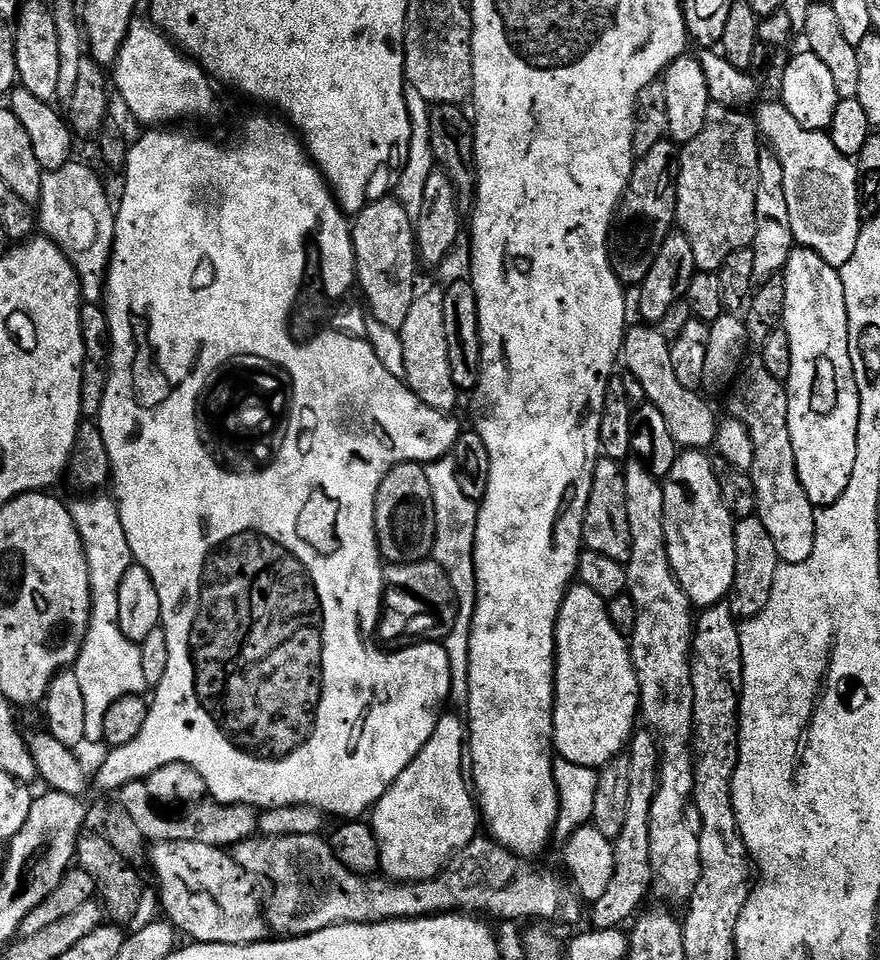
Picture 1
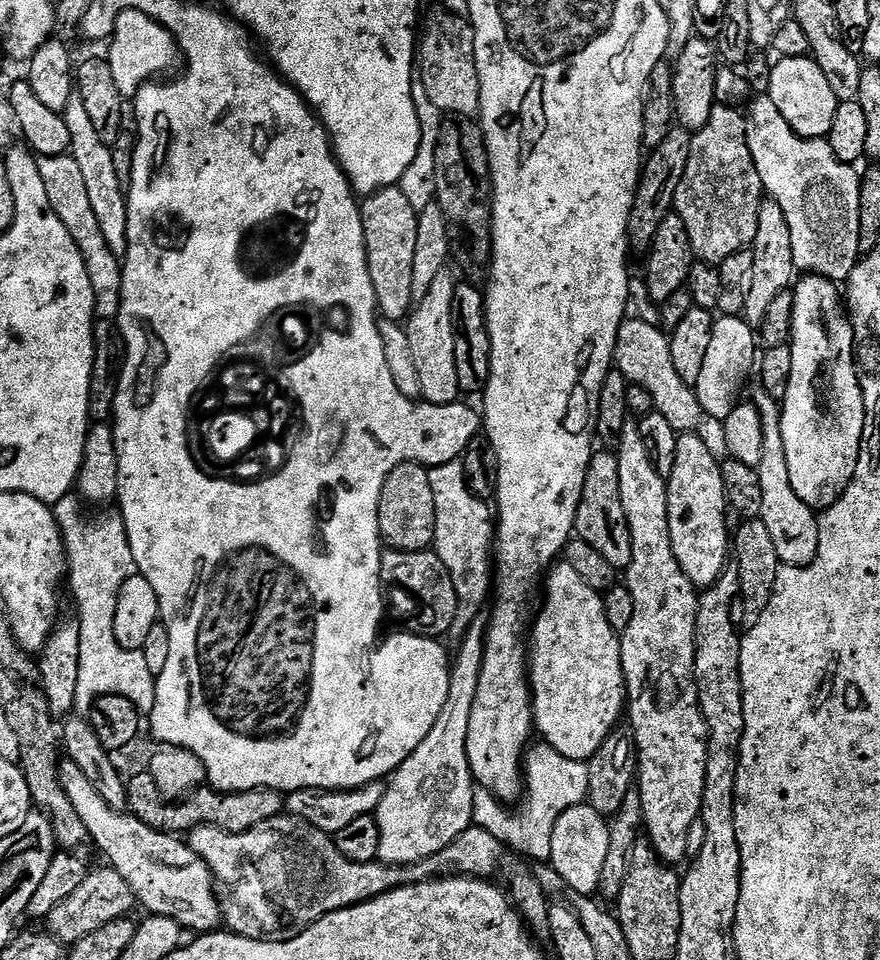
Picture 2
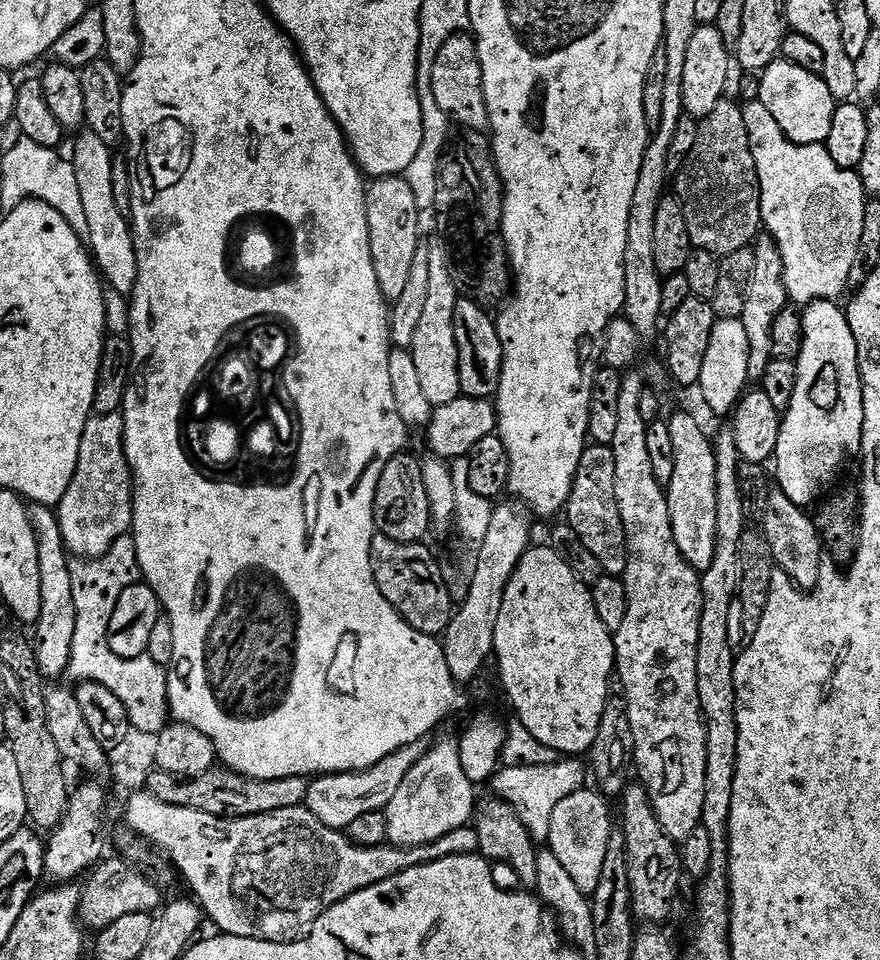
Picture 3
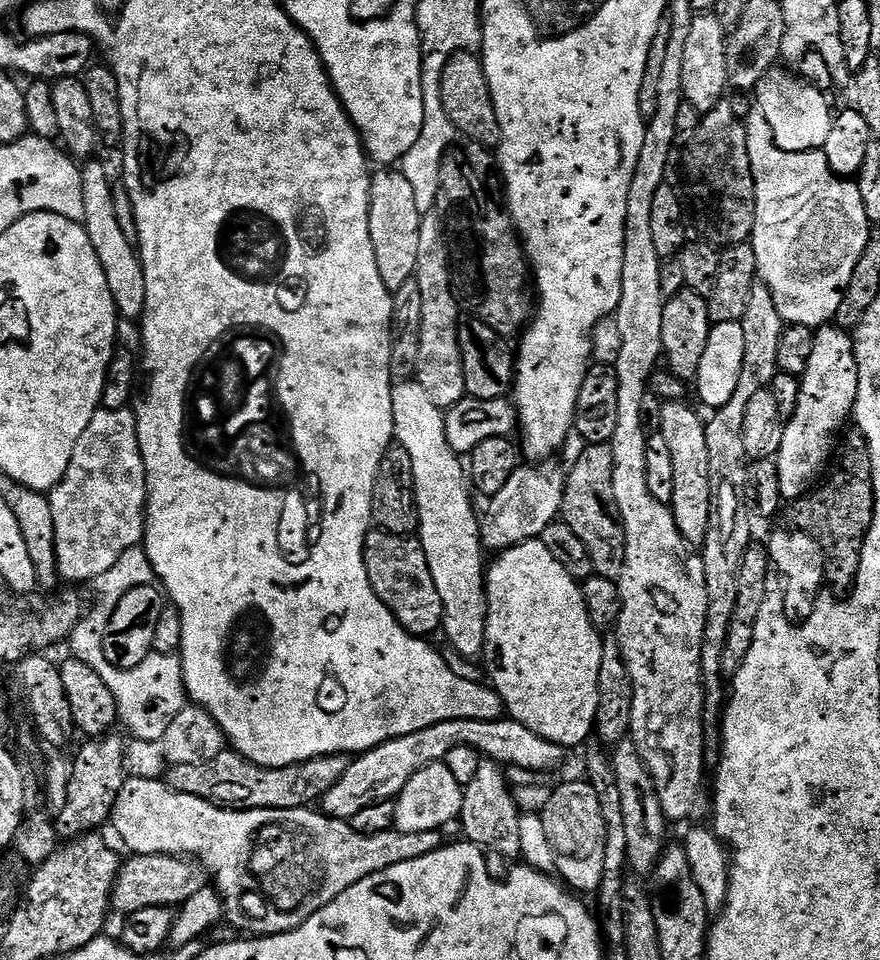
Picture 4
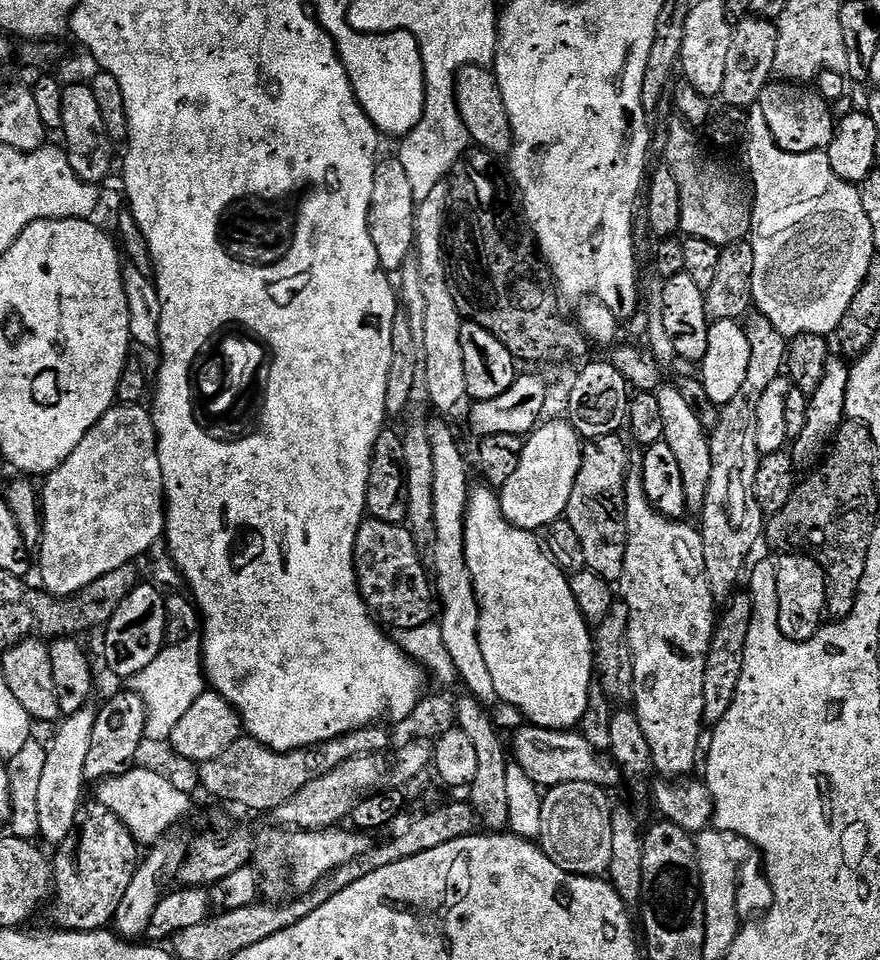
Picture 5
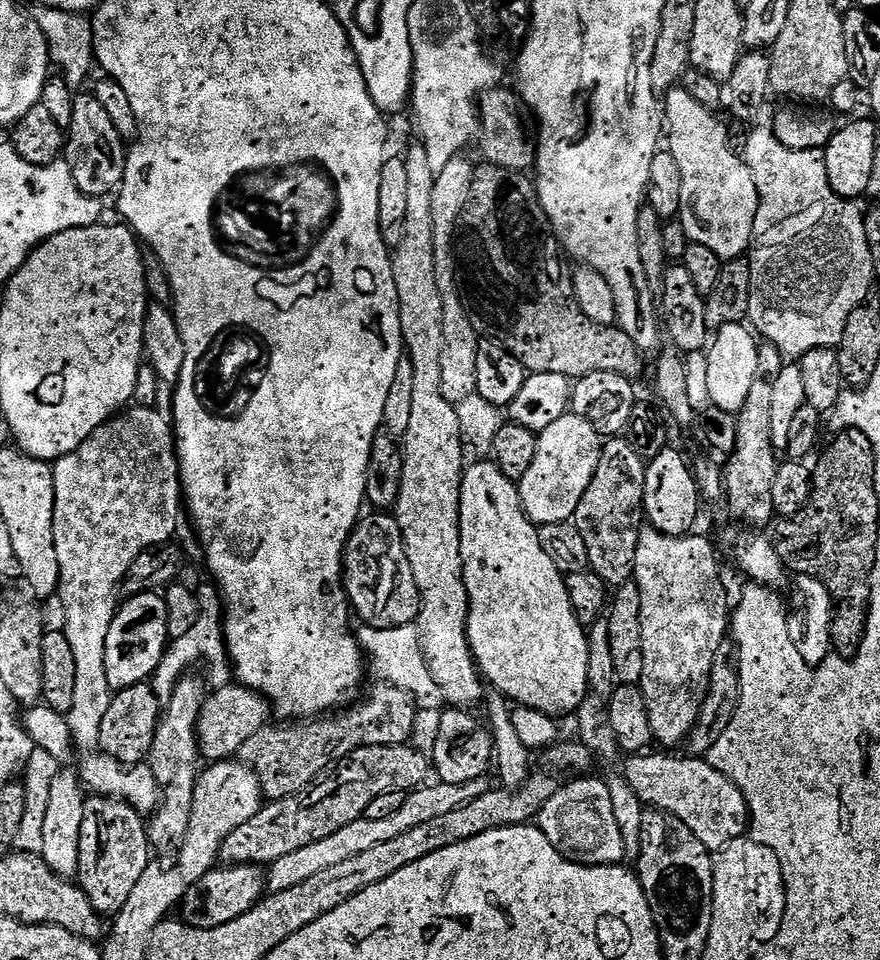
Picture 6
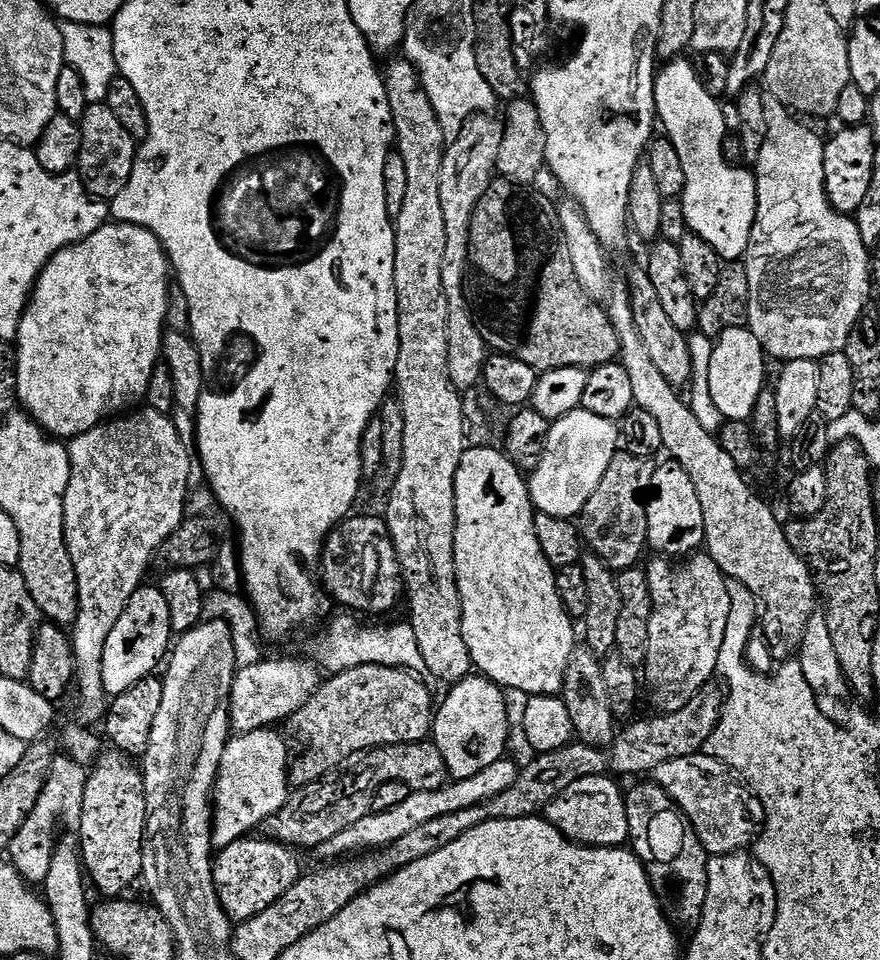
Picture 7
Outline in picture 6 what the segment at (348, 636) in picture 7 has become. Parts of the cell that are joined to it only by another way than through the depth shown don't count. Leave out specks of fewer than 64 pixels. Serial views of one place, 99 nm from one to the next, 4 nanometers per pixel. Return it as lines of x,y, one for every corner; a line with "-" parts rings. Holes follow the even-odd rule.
415,623
388,628
376,628
364,624
356,633
361,651
364,652
369,664
369,673
371,675
373,673
379,683
390,683
406,690
415,698
419,708
440,710
445,705
442,690
434,682
426,666
425,656
421,650
420,634

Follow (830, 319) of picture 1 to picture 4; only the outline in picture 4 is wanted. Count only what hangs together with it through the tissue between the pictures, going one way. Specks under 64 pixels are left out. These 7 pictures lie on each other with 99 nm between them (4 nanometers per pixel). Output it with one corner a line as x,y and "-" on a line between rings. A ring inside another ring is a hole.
825,326
819,329
814,338
814,350
810,353
810,366
806,366
800,380
798,410
794,410
794,414
786,421
782,434
782,446
774,457
778,466
780,494
785,501
796,500
821,479
822,473
829,467
833,459
838,437
845,431
844,423
847,420
849,423
853,419
857,394
858,366
856,365
856,346
853,337
839,326

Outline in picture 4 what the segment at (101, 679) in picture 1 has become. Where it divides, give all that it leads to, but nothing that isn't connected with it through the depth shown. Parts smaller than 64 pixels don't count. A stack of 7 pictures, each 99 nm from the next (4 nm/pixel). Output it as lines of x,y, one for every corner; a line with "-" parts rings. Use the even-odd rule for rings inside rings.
137,546
126,550
106,574
102,574
97,580
91,581
90,588
96,597
85,611
84,616
74,626
70,637
72,644
71,655
77,660
86,662
90,670
94,670
110,686
110,694
116,699
116,711
122,724
125,724
132,736
137,740
163,741
166,730
170,730
170,722
182,714
185,705
155,704
152,700
180,700
188,696
187,684
184,681
184,670
176,658
149,658
138,662
133,668
116,668
106,658
104,653
104,634
108,630
108,623
122,599
125,592
134,590
143,584
156,584
156,571
150,566
150,558
145,554
143,547

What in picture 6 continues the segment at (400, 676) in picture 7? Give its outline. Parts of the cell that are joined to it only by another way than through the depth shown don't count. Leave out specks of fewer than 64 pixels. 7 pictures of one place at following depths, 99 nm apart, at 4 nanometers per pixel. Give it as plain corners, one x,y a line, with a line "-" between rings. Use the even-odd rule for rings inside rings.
376,682
373,685
364,704
357,708
349,707
335,714
324,714
319,719
288,722
283,725
285,728
265,726
246,738
238,753
239,759
255,772
260,779
260,791
269,801
293,796
308,785
308,755
311,752
324,756
328,766
332,766
359,748
409,743
418,709
415,698
406,690
390,683
-
348,710
349,712
344,712
-
308,735
316,736
316,740
308,744

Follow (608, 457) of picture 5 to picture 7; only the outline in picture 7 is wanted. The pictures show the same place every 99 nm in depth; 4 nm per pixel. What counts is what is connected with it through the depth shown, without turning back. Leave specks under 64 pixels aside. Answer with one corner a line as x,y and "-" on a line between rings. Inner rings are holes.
617,451
610,462
598,490
590,494
578,524
582,529
582,540
591,555
602,558
606,566
617,573
635,568
641,563
640,555
648,548
648,502
647,495
652,486
657,461
634,457
628,451

